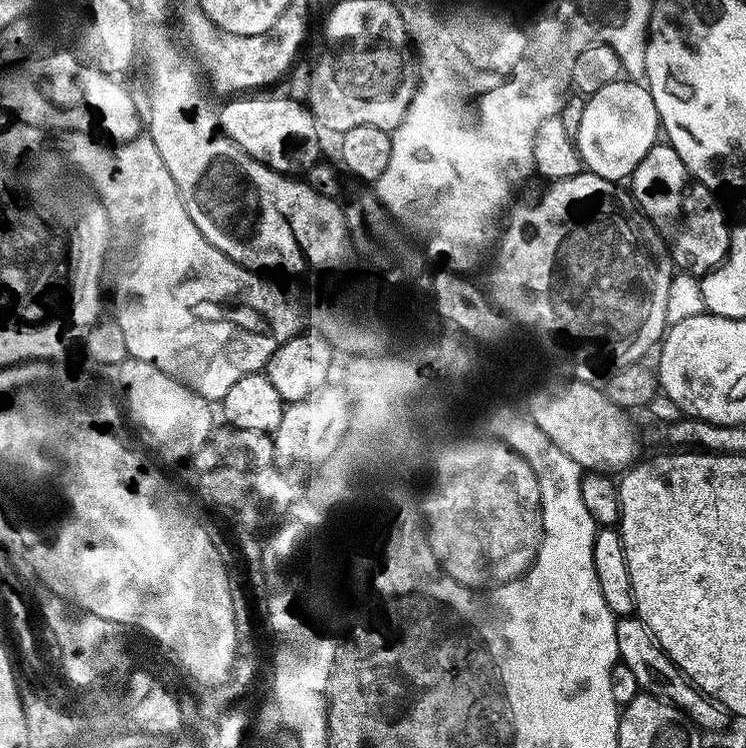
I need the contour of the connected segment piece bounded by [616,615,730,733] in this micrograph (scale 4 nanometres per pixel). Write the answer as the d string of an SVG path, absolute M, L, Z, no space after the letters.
M635 615L617 619L616 633L618 634L619 663L630 668L631 673L637 679L640 692L649 692L651 696L657 696L680 708L692 719L697 728L708 732L720 732L730 721L730 713L722 704L716 703L711 696L704 695L699 688L695 688L685 678L683 672L674 666L674 662L662 650L662 646L654 638L654 634Z

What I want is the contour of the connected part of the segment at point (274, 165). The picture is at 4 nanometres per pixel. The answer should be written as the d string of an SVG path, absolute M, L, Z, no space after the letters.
M248 94L243 98L229 99L232 100L229 104L219 105L220 130L267 168L285 174L303 173L321 159L321 129L305 105L288 99L284 94L264 95L268 94Z

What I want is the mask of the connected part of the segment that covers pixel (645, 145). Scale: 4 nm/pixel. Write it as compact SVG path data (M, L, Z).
M627 78L610 82L610 86L602 86L593 96L587 97L582 110L582 122L578 126L578 134L574 137L576 149L580 151L581 165L587 171L598 174L598 178L606 178L613 182L624 182L632 172L650 154L652 147L658 143L661 135L660 115L654 106L654 98L648 93L643 83Z

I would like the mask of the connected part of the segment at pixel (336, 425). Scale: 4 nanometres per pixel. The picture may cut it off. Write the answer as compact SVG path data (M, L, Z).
M325 386L306 398L285 403L282 422L278 422L272 433L276 460L281 465L321 464L326 458L330 458L330 454L334 454L334 450L338 450L342 438L346 438L346 430L352 421L352 402L343 387L332 387Z

